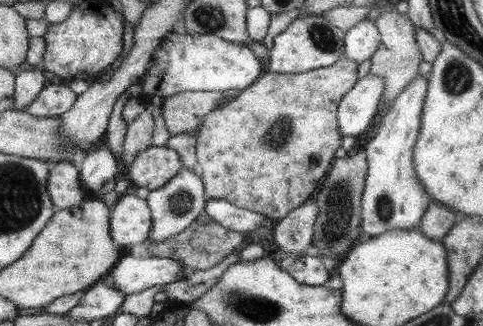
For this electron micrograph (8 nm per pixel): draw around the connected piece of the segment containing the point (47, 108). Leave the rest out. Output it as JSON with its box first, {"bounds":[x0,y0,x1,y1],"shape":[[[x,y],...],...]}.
{"bounds":[26,80,78,118],"shape":[[[54,80],[52,85],[43,87],[43,90],[26,106],[29,114],[35,118],[61,117],[71,110],[78,96],[71,87],[60,85]]]}

